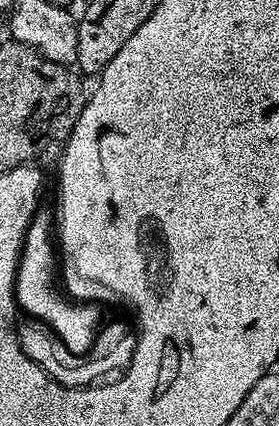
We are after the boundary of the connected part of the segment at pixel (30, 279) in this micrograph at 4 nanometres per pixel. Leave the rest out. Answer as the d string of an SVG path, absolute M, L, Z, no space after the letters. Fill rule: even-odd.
M35 224L29 226L28 237L24 240L24 249L20 255L20 267L16 270L17 307L25 315L33 318L43 315L43 319L51 320L52 328L59 330L72 350L87 351L92 342L98 338L101 307L96 304L77 304L65 297L59 289L56 291L57 274L58 256L50 256L50 248L40 248L40 232L37 226Z

